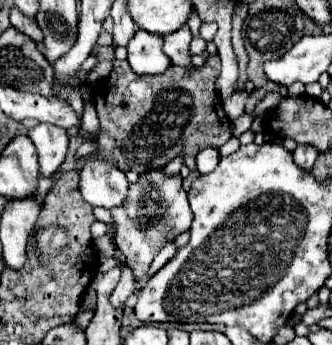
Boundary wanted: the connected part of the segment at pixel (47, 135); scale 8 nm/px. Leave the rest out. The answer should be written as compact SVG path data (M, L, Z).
M38 123L28 131L28 137L36 147L40 173L44 177L52 177L66 159L66 151L68 151L66 129L54 127L50 123Z

